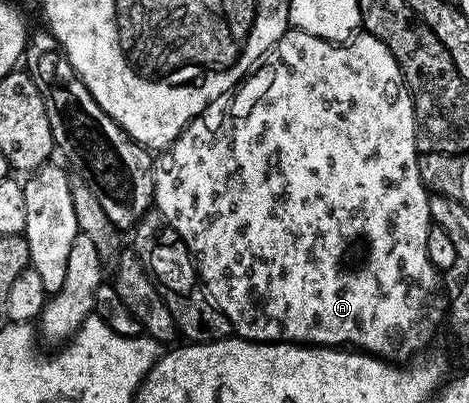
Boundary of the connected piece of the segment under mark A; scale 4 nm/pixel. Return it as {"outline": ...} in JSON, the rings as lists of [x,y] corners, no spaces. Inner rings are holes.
{"outline":[[[290,29],[287,30],[286,34],[281,35],[280,38],[276,40],[273,47],[266,52],[261,62],[238,84],[236,90],[229,98],[223,97],[208,104],[206,110],[203,111],[202,114],[197,115],[195,119],[181,131],[177,139],[170,144],[168,150],[155,158],[154,202],[156,204],[156,210],[169,221],[172,229],[176,229],[176,233],[180,233],[184,245],[188,245],[190,256],[194,258],[194,265],[198,268],[198,278],[202,286],[205,287],[206,294],[209,295],[210,298],[214,300],[216,306],[225,313],[231,328],[233,328],[241,338],[252,339],[255,343],[296,343],[316,347],[357,349],[360,351],[368,351],[370,354],[378,356],[379,359],[385,359],[387,361],[410,361],[417,356],[414,354],[433,337],[434,330],[438,327],[438,322],[440,322],[441,319],[443,322],[444,316],[448,311],[448,295],[447,292],[442,292],[443,276],[432,265],[432,261],[428,261],[428,229],[432,225],[432,222],[429,215],[428,189],[422,184],[420,169],[418,168],[419,158],[420,152],[416,142],[416,128],[414,126],[414,99],[410,95],[410,89],[406,85],[406,79],[402,75],[400,65],[396,61],[396,57],[392,57],[390,50],[388,50],[379,39],[365,33],[355,34],[349,41],[331,41],[316,37],[312,33],[304,33],[303,31]],[[358,238],[362,238],[363,241],[366,242],[366,256],[363,257],[362,264],[353,271],[350,267],[342,267],[342,258],[345,257],[346,250],[353,245],[354,239]]]}

